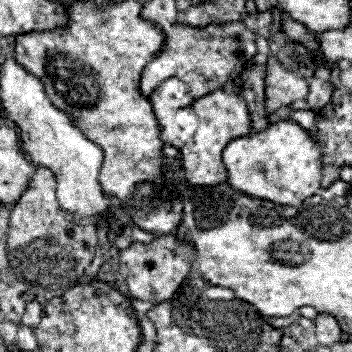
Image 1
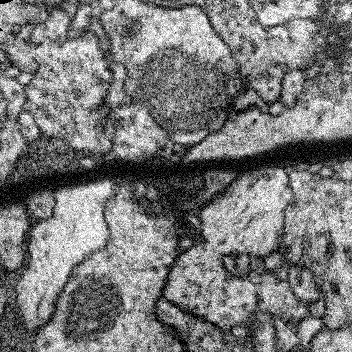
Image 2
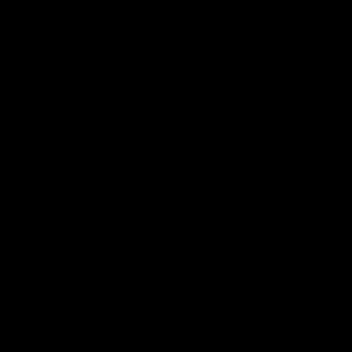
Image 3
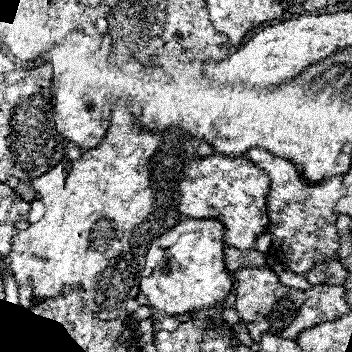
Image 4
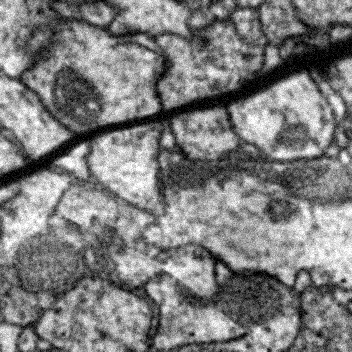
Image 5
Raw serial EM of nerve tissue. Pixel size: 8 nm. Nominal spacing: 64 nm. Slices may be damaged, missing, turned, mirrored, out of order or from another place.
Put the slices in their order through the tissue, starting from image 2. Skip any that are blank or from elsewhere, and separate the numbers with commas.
2, 1, 4, 5

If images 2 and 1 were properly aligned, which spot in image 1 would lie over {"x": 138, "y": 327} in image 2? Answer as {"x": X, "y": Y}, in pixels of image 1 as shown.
{"x": 122, "y": 67}

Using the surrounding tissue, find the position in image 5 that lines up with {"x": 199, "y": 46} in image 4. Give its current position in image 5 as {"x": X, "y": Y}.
{"x": 80, "y": 215}

